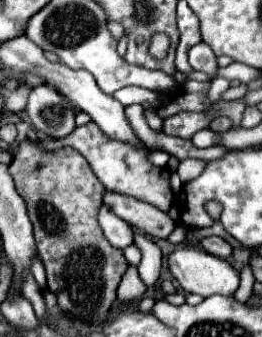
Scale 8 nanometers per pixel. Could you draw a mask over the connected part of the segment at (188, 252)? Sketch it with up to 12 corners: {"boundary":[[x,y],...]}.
{"boundary":[[197,247],[169,255],[183,291],[233,295],[239,271]]}

